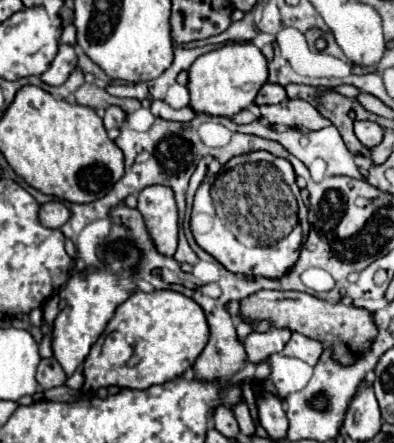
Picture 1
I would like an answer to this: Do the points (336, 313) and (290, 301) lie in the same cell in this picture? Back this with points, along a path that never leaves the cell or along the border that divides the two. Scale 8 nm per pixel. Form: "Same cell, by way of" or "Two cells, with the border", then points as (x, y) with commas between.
Same cell, by way of (312, 310)

